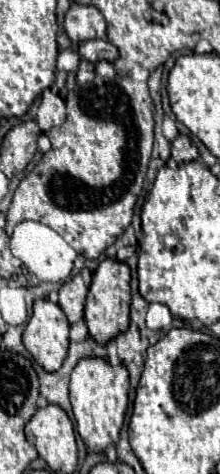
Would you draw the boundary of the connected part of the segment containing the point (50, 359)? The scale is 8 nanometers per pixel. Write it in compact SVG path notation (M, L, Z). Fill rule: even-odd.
M35 299L23 343L39 365L57 371L69 349L69 321L63 309L49 299Z

